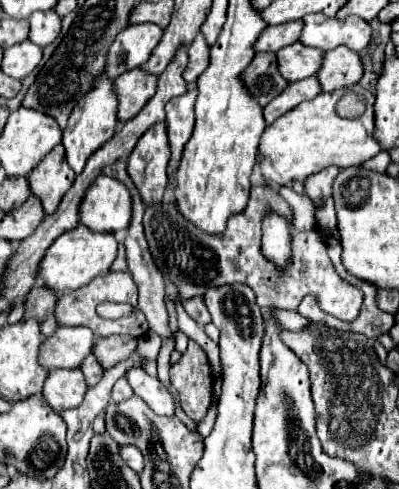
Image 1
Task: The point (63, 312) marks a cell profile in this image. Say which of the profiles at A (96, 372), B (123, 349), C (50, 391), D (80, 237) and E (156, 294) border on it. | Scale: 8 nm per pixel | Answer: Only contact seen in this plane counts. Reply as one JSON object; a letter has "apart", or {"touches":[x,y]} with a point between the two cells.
{"A":"apart","B":{"touches":[118,334]},"C":"apart","D":{"touches":[84,284]},"E":{"touches":[137,298]}}

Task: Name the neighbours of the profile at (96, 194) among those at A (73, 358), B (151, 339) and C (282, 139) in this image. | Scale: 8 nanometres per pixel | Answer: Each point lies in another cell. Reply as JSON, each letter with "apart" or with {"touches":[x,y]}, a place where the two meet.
{"A":"apart","B":"apart","C":"apart"}

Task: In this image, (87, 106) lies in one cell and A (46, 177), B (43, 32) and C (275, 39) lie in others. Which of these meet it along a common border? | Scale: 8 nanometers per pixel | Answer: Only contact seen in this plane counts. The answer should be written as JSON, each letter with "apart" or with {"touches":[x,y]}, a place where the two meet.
{"A":{"touches":[67,159]},"B":"apart","C":"apart"}

